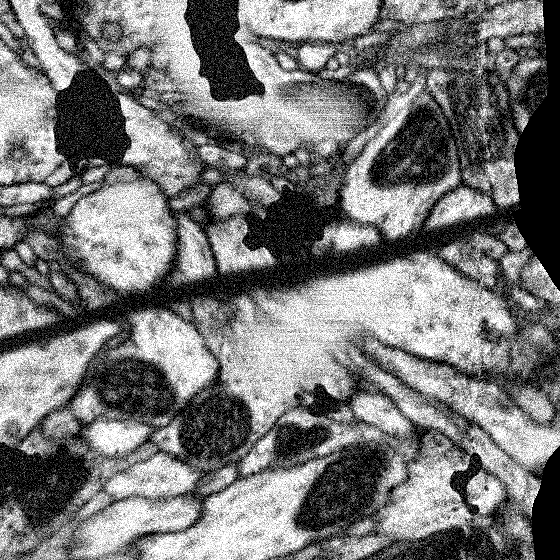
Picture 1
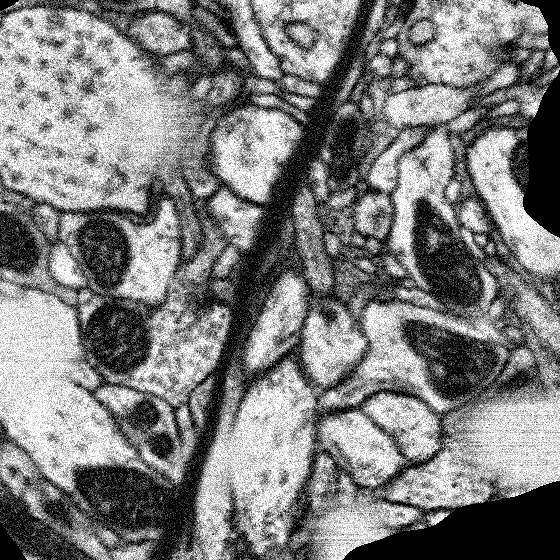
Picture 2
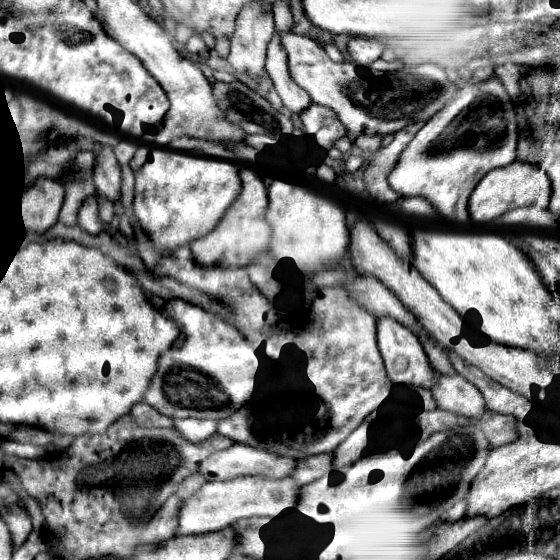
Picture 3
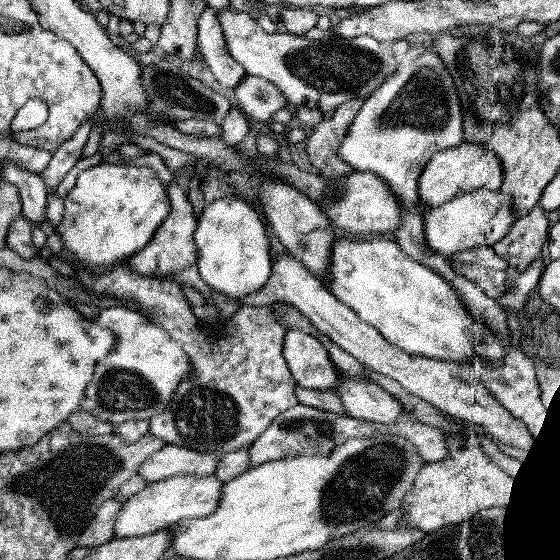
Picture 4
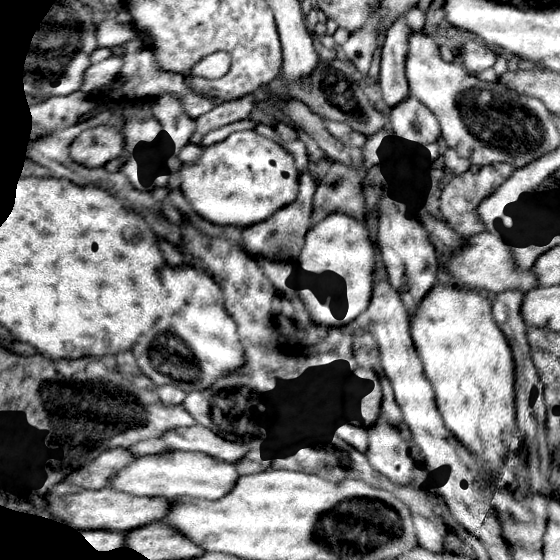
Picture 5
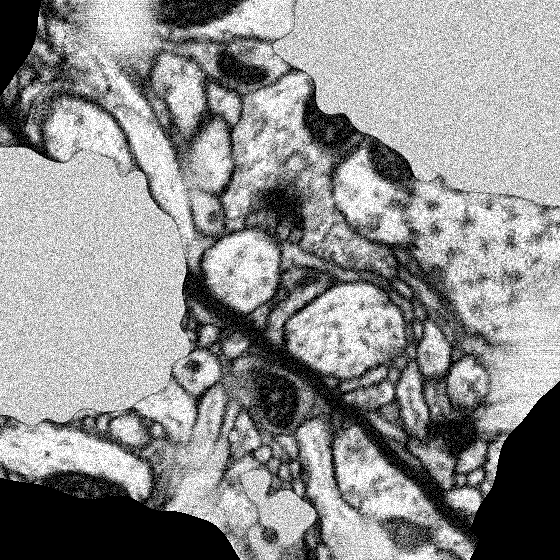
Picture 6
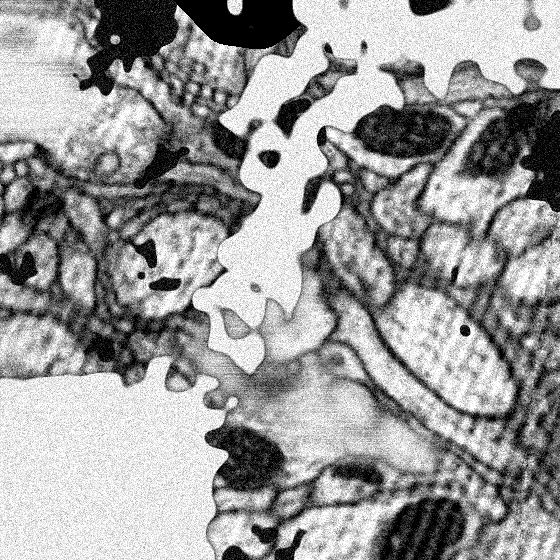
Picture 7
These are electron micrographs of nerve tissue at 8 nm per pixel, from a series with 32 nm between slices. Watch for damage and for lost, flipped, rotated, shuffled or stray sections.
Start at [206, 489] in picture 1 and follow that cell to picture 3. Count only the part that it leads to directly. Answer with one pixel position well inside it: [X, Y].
[314, 468]

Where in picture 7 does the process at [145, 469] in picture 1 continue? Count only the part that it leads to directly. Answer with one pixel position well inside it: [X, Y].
[223, 500]

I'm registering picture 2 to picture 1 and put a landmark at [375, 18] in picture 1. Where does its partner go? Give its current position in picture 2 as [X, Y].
[543, 270]

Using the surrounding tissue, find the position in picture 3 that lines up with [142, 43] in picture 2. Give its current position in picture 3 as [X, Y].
[35, 234]

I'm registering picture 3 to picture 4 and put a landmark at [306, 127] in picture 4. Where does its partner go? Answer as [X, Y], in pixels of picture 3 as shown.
[362, 155]

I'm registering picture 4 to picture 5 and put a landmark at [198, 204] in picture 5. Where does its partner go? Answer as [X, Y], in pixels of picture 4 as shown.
[82, 254]

